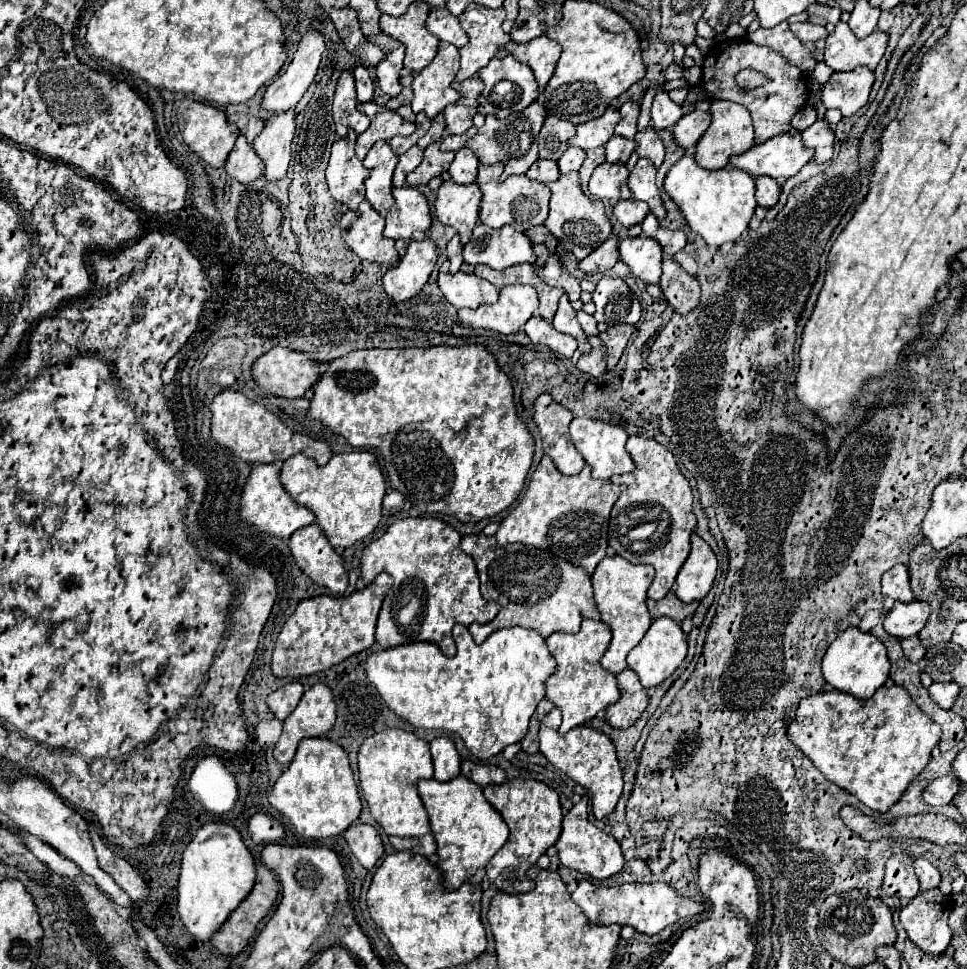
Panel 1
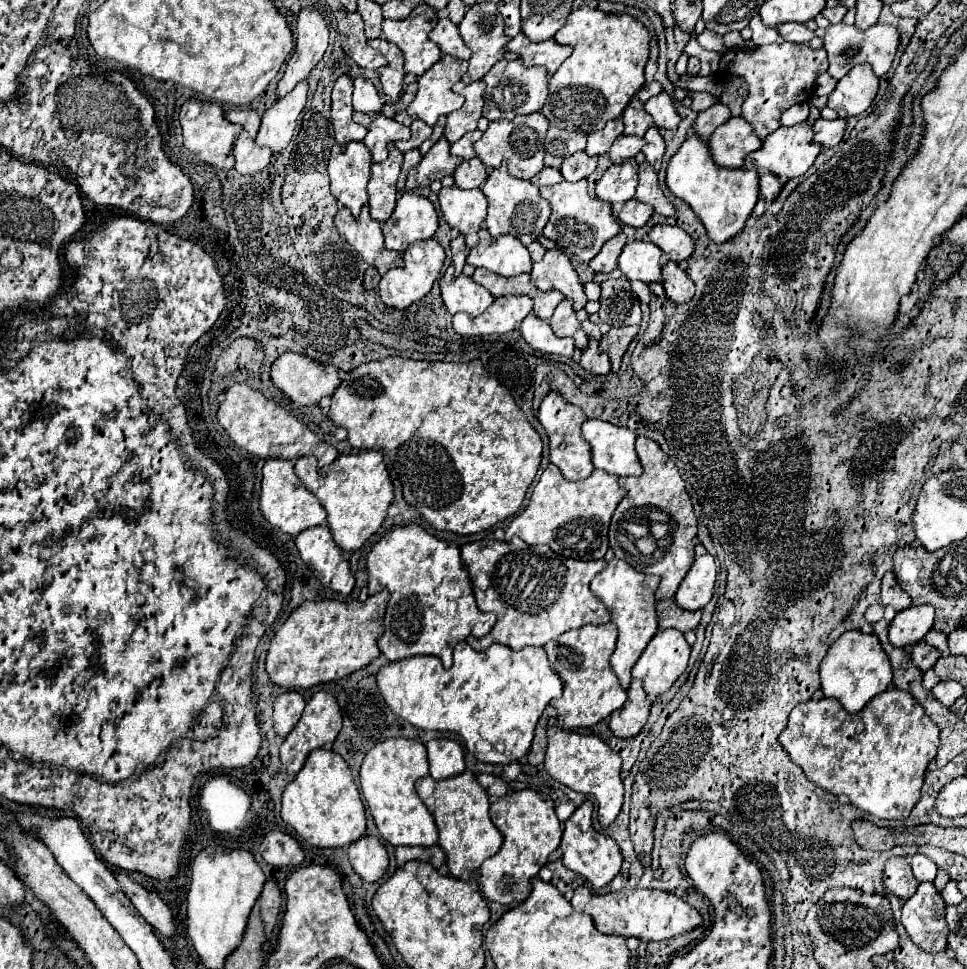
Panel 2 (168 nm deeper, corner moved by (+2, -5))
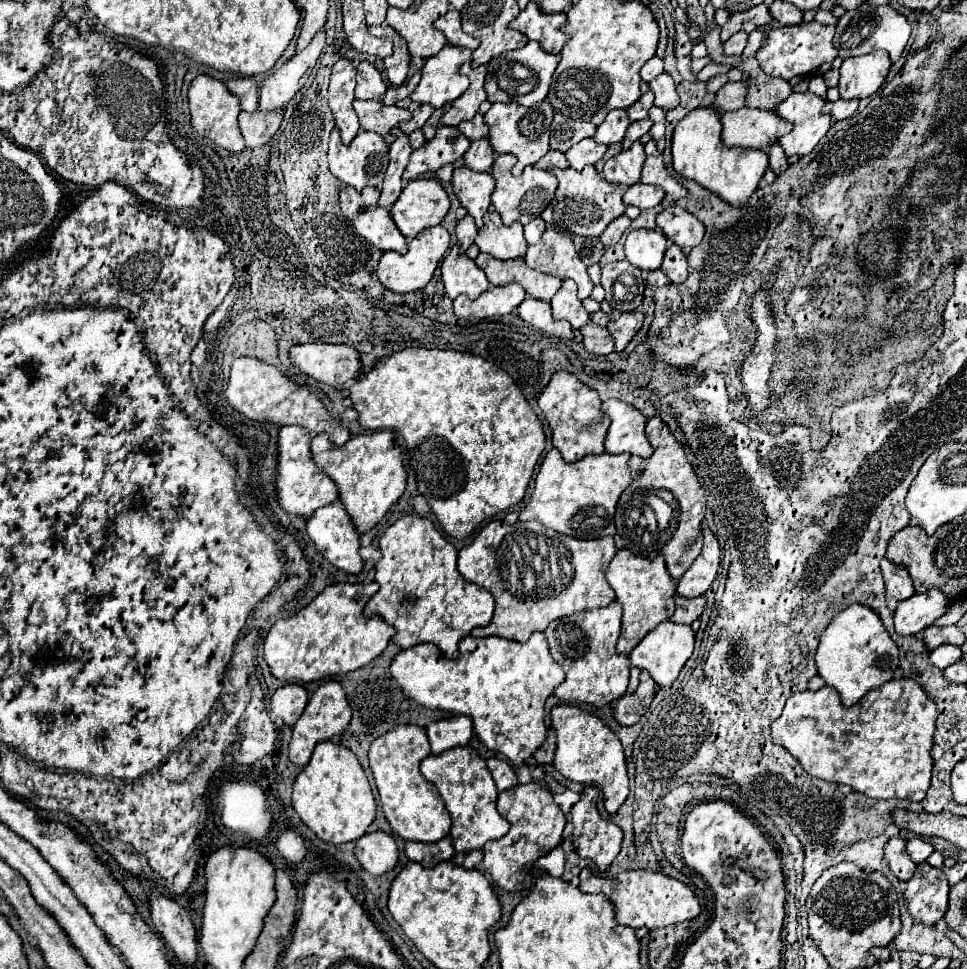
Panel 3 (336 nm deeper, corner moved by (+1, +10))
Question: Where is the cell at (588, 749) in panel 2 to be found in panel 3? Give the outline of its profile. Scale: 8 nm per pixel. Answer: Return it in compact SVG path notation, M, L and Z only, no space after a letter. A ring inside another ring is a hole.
M558 705L552 709L552 725L556 729L556 753L554 767L576 783L596 785L604 793L604 807L608 813L614 813L628 797L628 775L624 749L620 739L588 711L582 711L574 705Z

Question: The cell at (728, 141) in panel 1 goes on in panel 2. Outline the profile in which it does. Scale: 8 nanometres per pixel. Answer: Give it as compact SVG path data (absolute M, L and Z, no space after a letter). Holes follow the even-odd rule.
M729 118L723 126L719 126L711 138L711 156L715 164L725 168L739 168L743 166L743 160L747 154L761 148L761 138L755 136L751 124L743 118Z

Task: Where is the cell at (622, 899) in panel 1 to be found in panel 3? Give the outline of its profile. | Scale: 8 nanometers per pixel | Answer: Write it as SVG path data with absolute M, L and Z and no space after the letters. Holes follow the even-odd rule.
M584 869L580 873L578 889L582 893L606 895L612 901L612 905L616 907L616 921L622 925L628 925L632 929L668 927L668 925L674 925L680 921L694 919L702 911L696 895L692 893L690 887L686 887L678 879L672 879L662 873L654 873L654 871L630 871L630 873L620 873L618 877L612 877L612 879L604 879L604 877L596 877L588 869Z

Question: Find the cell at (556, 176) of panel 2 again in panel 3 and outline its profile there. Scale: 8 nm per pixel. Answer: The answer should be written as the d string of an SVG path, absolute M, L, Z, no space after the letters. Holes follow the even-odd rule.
M548 151L538 163L534 163L538 169L546 169L546 171L550 171L550 169L554 169L554 167L570 167L568 165L568 161L566 161L566 157L564 157L564 153L560 153L560 151Z

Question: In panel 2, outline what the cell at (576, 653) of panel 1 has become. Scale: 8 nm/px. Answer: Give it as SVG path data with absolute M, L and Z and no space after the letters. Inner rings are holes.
M607 622L603 626L587 624L579 630L567 630L557 640L545 644L551 668L563 680L563 696L553 700L551 706L555 706L557 712L563 716L565 728L595 726L597 722L601 722L625 704L627 692L621 688L609 664L609 658L615 650L615 642L617 626L613 622Z

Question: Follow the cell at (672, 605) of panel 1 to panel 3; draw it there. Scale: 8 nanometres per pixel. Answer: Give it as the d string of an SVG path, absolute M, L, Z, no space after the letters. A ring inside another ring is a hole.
M680 595L674 597L676 599L676 611L670 617L676 623L692 623L694 619L698 619L704 611L706 605L706 597L696 597L696 599L684 599Z

